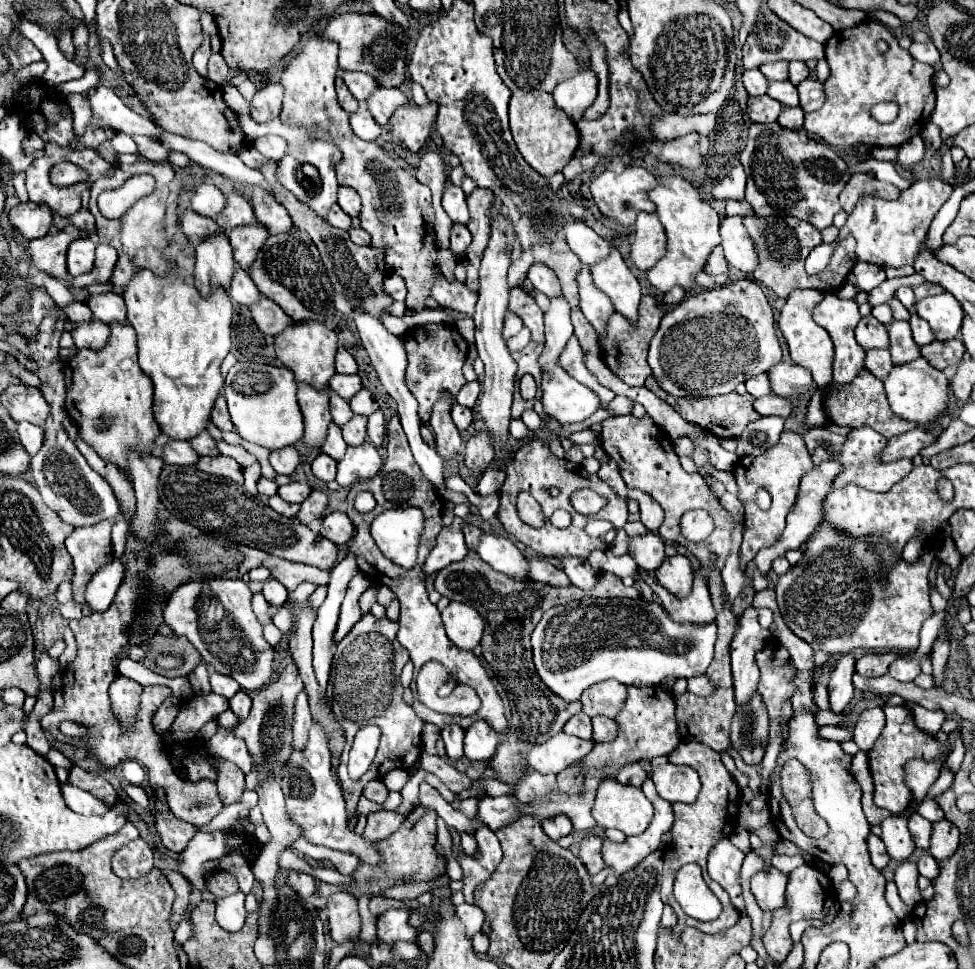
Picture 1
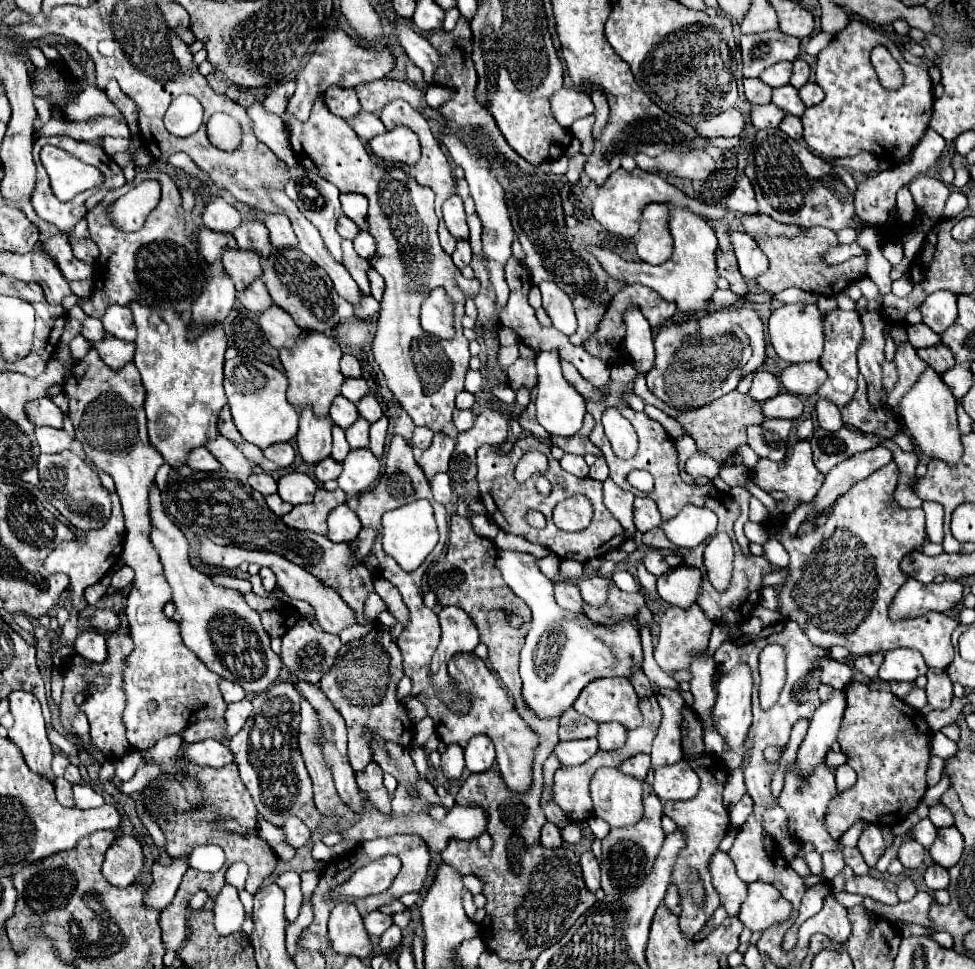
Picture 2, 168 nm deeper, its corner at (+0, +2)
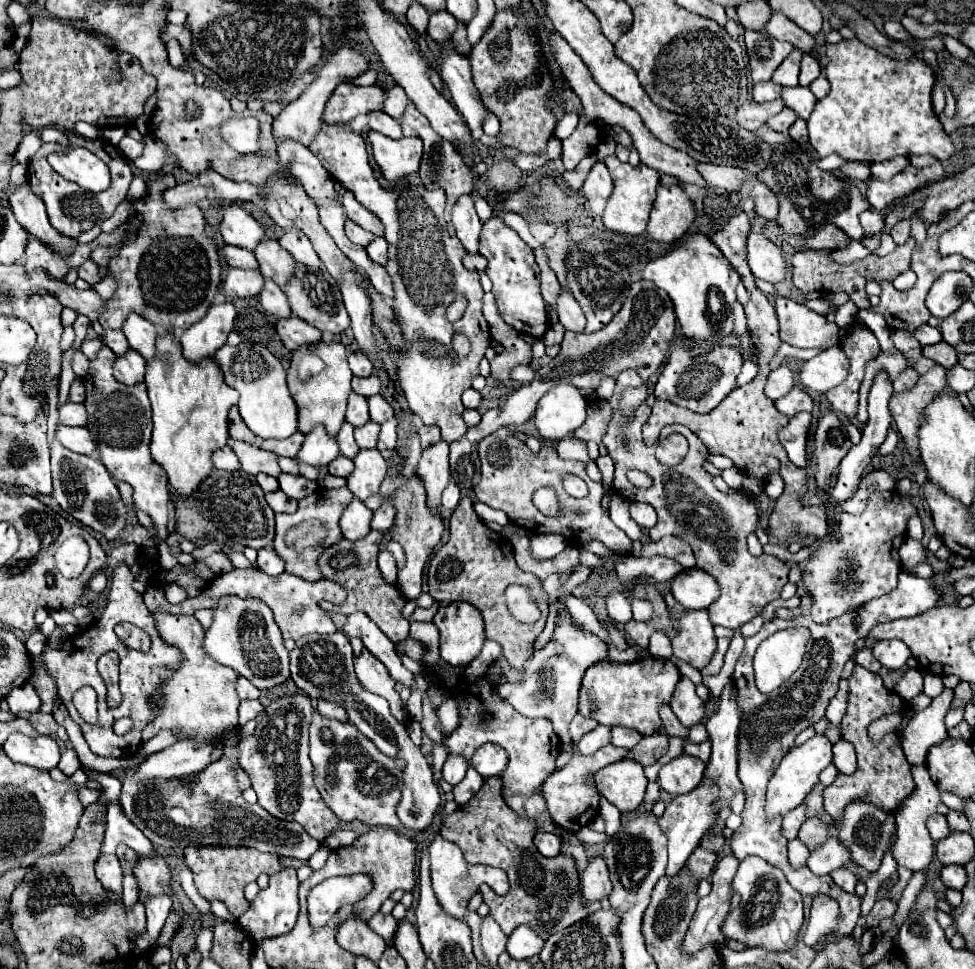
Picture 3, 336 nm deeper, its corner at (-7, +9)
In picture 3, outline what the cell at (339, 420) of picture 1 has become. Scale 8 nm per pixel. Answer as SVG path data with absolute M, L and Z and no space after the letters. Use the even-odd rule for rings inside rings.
M352 393L348 397L348 411L346 411L346 421L352 423L354 427L366 423L370 417L368 417L368 403L366 403L366 397L358 395L358 393Z

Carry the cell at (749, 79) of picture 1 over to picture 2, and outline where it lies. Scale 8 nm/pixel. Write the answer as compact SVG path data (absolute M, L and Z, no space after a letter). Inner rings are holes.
M745 78L743 92L745 92L745 98L755 106L771 102L771 86L763 84L759 78Z

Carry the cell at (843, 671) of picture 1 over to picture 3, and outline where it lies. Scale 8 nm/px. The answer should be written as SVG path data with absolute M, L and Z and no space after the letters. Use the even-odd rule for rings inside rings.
M814 735L812 739L808 739L806 743L802 743L800 747L794 747L792 751L788 751L788 755L782 759L782 763L778 765L778 771L774 773L774 777L768 783L768 793L766 793L766 811L770 817L776 815L784 815L790 809L798 807L806 793L818 783L820 771L832 761L832 743L826 735Z

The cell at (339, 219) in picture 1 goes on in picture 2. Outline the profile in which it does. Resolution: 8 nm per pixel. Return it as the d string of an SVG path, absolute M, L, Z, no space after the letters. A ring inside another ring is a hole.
M345 216L339 218L337 222L337 232L341 234L341 238L347 238L347 240L355 240L359 236L359 228L355 226L355 222L347 220Z

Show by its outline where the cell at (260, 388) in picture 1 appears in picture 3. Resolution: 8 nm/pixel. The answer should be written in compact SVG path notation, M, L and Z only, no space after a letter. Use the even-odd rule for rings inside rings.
M242 341L238 347L224 345L214 357L222 367L226 383L240 393L238 409L254 435L262 439L286 439L298 431L298 407L286 385L286 371L264 345L250 345L248 341Z

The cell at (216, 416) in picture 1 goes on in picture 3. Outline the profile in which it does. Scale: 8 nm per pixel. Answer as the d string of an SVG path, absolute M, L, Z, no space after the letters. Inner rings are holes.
M238 407L230 409L230 437L238 439L238 441L246 441L246 443L254 443L256 441L256 435L242 421L242 417L238 413Z

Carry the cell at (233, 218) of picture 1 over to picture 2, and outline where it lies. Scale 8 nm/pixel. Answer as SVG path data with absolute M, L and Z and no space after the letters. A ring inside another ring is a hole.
M245 220L241 224L241 228L237 228L233 232L239 248L243 250L253 250L257 252L261 258L267 258L267 254L271 254L273 246L269 242L269 234L265 224L257 222L257 220Z

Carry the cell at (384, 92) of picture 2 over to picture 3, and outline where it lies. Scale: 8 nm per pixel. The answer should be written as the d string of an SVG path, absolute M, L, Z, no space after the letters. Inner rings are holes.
M394 85L384 91L384 113L388 113L390 117L400 119L406 103L408 103L408 97L400 85Z

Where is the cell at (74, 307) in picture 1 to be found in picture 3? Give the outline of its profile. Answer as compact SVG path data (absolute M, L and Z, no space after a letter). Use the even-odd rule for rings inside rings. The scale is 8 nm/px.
M104 329L102 341L104 341L116 355L120 355L122 351L126 351L126 347L128 347L128 341L126 341L126 337L122 335L120 329Z

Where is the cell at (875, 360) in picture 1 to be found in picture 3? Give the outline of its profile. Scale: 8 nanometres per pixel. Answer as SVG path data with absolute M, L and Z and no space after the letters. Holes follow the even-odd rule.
M906 367L896 379L894 379L894 391L906 391L914 385L914 379L918 379L918 373L912 367Z

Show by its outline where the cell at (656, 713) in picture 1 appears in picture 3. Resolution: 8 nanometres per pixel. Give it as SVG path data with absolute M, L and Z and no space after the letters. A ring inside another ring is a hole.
M606 745L590 757L584 757L578 751L574 751L570 763L566 767L562 767L560 771L554 771L554 775L550 775L550 779L546 779L546 785L542 785L542 791L544 791L544 797L548 801L548 809L552 813L554 823L564 827L566 831L572 831L572 833L586 827L598 815L598 803L600 803L598 791L594 787L590 787L586 781L590 781L600 767L614 763L614 761L620 761L626 755L628 755L628 749L614 747L614 745Z

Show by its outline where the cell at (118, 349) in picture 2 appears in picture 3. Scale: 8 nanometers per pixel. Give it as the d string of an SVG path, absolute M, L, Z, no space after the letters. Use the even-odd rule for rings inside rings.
M128 349L124 355L116 357L114 363L114 377L126 385L134 385L138 381L144 381L146 373L146 359L138 355L138 351Z

